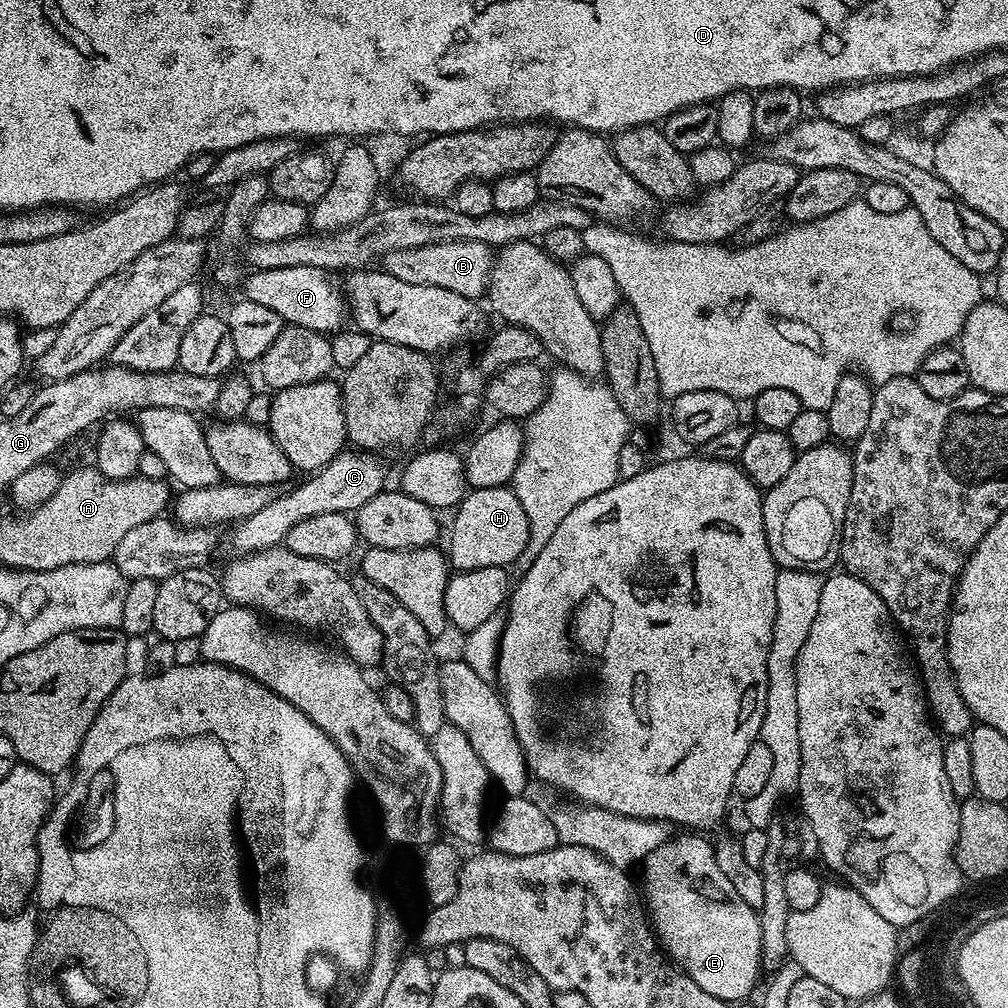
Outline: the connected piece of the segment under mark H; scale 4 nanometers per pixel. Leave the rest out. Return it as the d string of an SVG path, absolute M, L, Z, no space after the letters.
M511 487L473 488L460 501L456 514L446 547L446 555L455 571L478 570L482 566L508 568L523 557L530 526L526 510L522 510L522 502L518 502Z

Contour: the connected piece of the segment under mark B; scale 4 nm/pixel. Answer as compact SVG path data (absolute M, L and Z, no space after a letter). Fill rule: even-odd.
M459 240L418 246L414 250L394 250L383 256L382 268L394 274L394 278L402 278L402 282L414 282L417 286L442 286L442 290L454 290L454 294L462 294L462 298L479 301L485 295L493 259L494 252L489 245Z

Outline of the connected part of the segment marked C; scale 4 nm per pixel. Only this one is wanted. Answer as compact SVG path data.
M345 450L339 452L326 466L311 473L297 488L285 491L282 498L270 502L270 506L250 514L231 529L232 548L236 554L253 554L283 545L286 534L302 522L302 518L314 518L314 514L355 514L370 498L385 491L384 464L379 455L371 451Z

